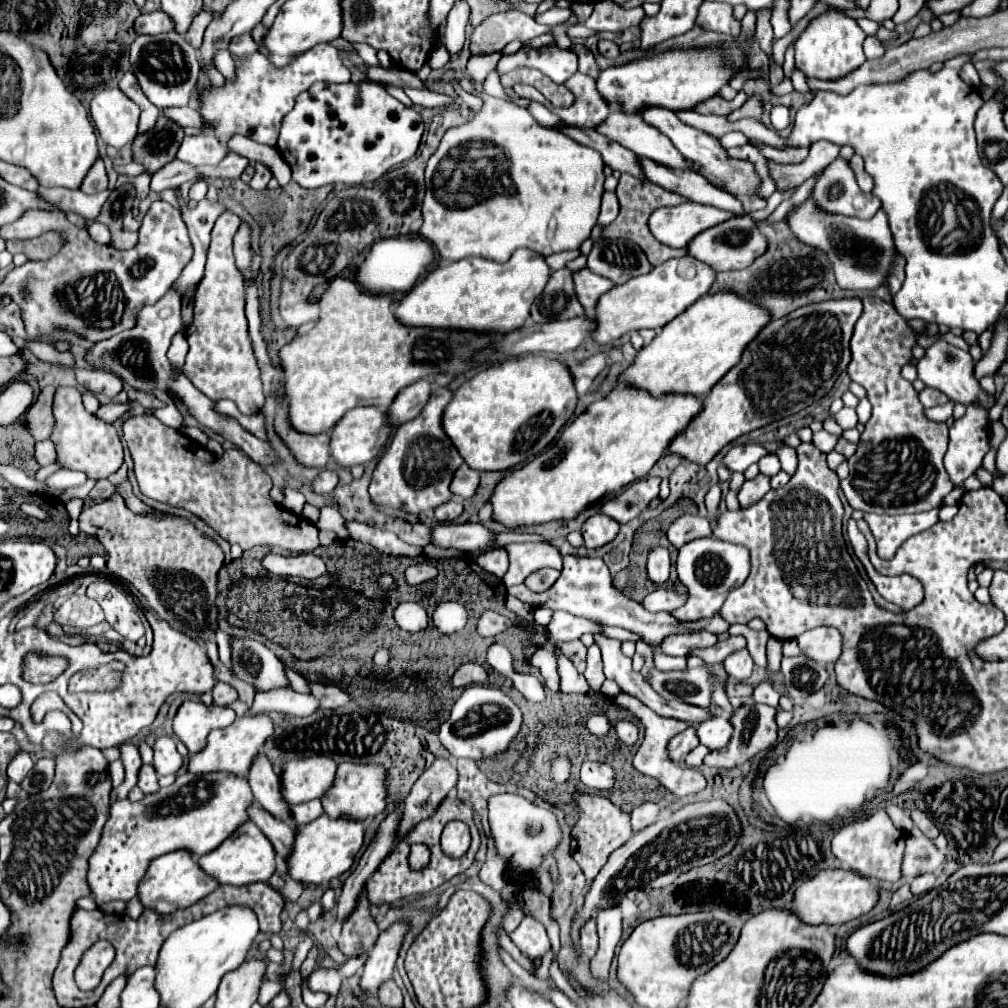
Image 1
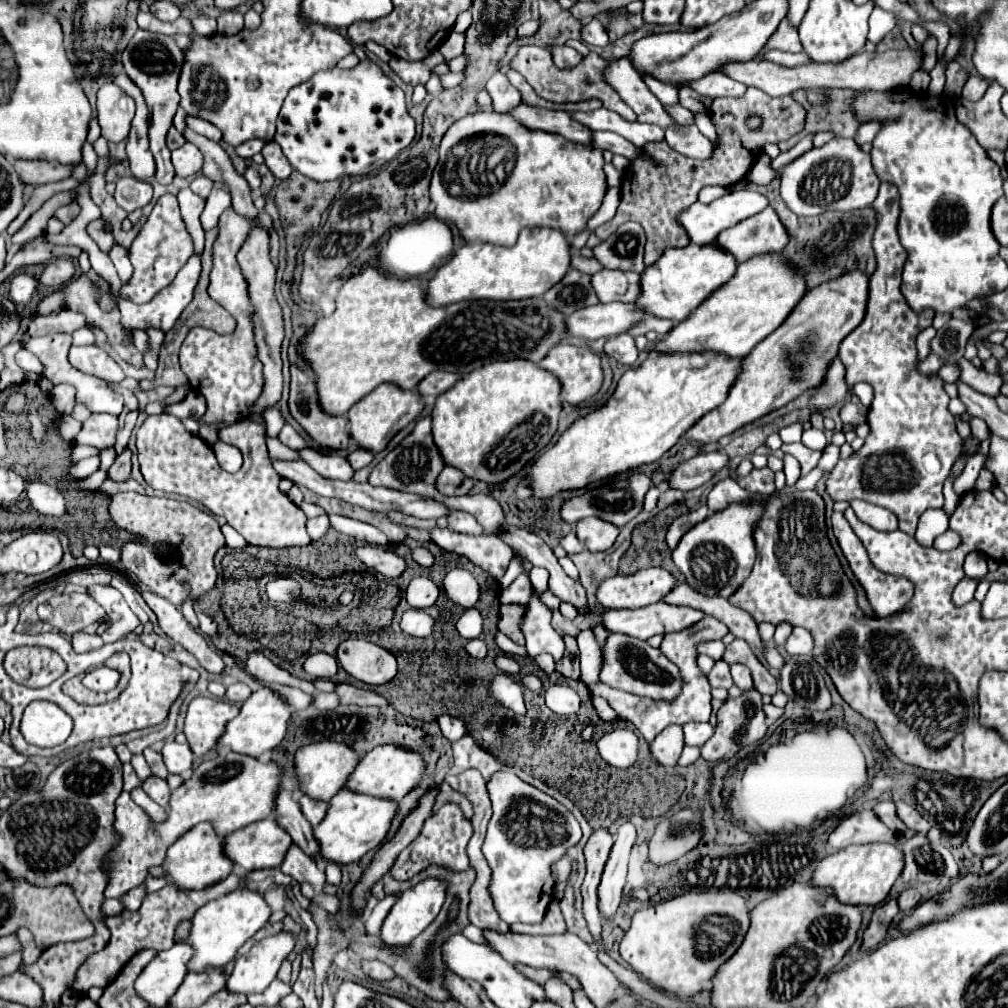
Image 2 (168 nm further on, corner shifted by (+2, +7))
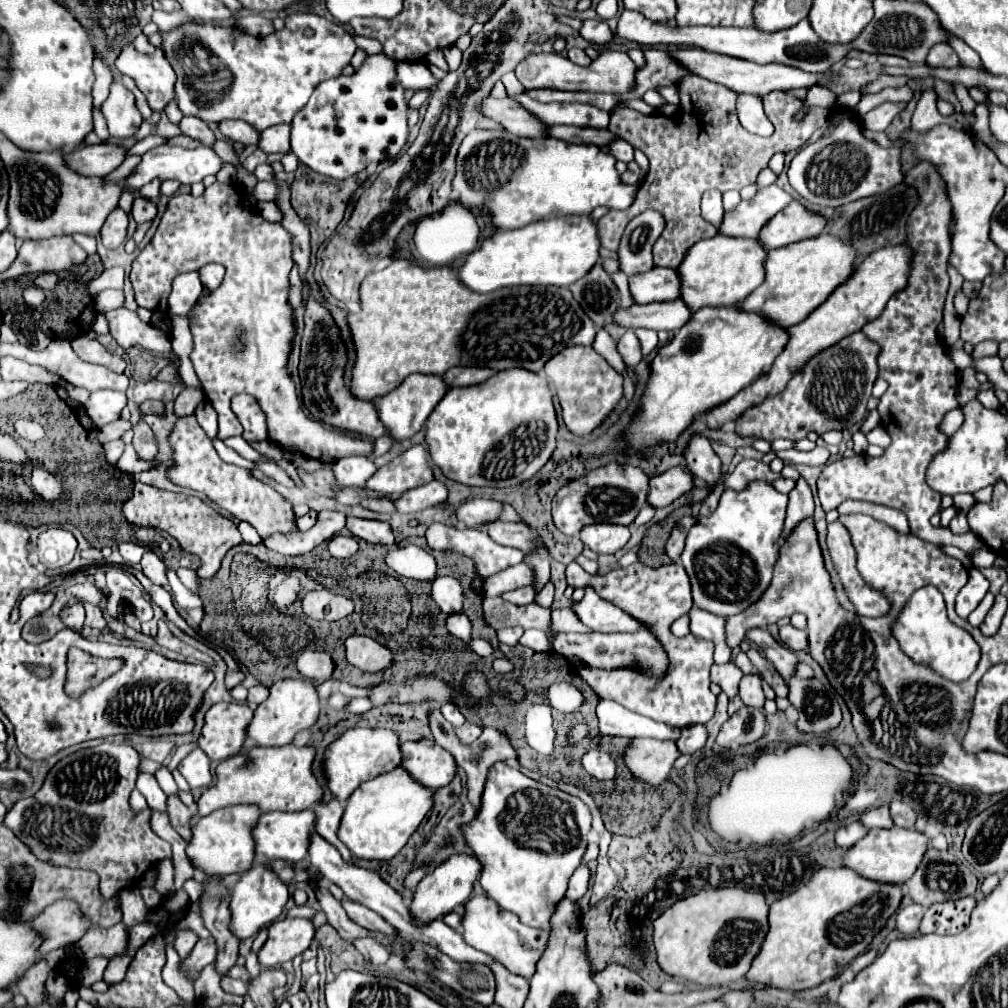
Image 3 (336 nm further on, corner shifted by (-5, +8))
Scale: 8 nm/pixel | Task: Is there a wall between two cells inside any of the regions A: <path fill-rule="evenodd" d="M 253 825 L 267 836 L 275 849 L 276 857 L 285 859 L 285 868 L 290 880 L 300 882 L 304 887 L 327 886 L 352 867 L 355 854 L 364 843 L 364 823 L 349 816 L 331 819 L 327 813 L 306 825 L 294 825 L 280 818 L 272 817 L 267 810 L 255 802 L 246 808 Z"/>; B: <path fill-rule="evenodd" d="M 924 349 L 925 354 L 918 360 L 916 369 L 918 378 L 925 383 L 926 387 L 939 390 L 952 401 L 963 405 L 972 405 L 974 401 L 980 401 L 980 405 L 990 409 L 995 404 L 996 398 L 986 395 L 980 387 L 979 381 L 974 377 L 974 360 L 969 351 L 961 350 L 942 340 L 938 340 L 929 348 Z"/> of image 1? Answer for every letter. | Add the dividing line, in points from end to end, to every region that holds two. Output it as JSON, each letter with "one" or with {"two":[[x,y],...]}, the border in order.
{"A":{"two":[[294,825],[292,828],[293,846],[285,859]]},"B":"one"}

